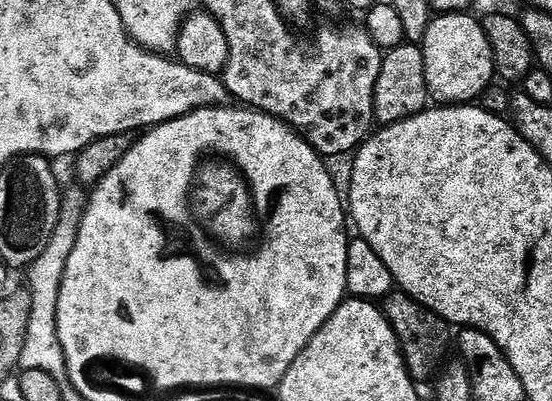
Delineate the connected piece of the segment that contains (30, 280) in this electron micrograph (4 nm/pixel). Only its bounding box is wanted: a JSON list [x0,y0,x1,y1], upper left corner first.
[18,196,83,376]

